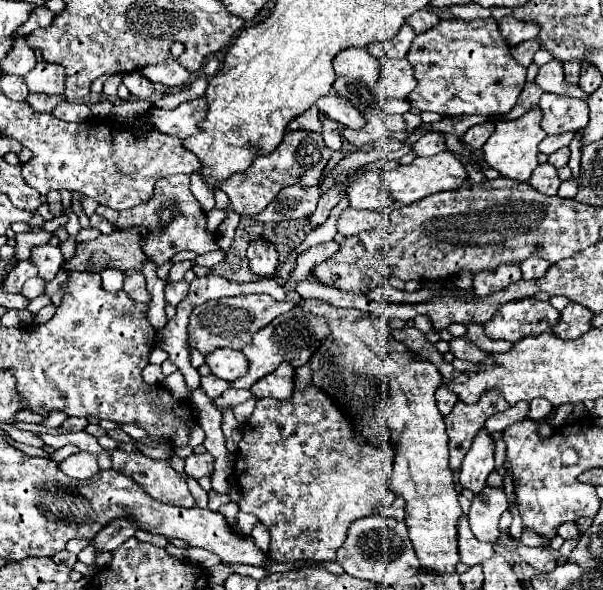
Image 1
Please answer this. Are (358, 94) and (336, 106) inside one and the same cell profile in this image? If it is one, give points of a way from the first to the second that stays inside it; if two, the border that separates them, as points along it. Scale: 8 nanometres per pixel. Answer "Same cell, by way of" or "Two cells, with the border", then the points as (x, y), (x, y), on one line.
Two cells, with the border (333, 92), (346, 96), (360, 110), (360, 113), (362, 113), (362, 115), (366, 118), (367, 121), (366, 126), (360, 130), (353, 130), (342, 127)

